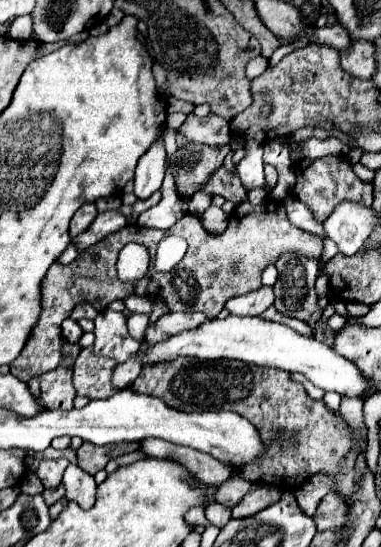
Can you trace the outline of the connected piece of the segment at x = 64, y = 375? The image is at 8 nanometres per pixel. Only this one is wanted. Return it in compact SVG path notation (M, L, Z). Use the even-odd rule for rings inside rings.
M64 339L62 345L62 361L60 365L42 375L42 377L32 377L26 385L30 389L30 393L48 409L72 409L76 391L72 387L72 367L74 361L80 353L80 345L72 345ZM70 355L70 361L66 361L64 357Z

